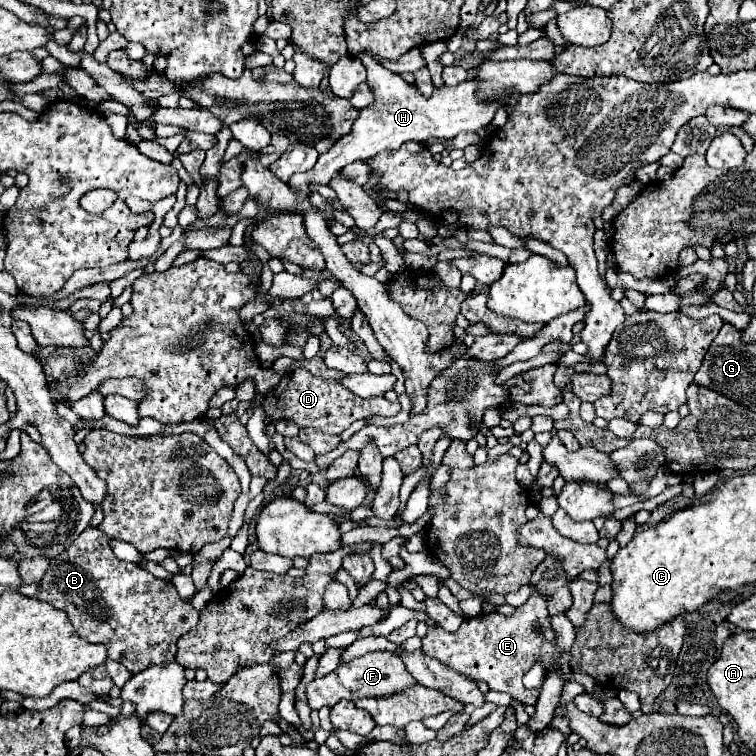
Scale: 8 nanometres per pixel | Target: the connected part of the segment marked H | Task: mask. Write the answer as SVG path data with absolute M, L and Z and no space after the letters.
M367 52L357 54L357 60L367 68L369 86L373 88L375 102L359 112L359 118L353 122L351 134L339 138L325 154L319 154L317 164L301 174L293 174L289 180L291 188L297 188L303 194L311 194L311 186L329 184L337 172L357 160L367 160L377 156L383 150L397 150L405 142L427 142L431 138L453 138L459 132L475 132L479 128L489 126L495 116L497 104L481 104L475 96L477 82L465 80L457 86L439 86L433 90L429 98L425 98L413 84L407 84L399 74L383 68L375 58Z

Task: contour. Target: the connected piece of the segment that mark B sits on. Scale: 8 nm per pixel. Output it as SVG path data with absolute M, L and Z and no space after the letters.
M87 526L67 550L51 558L51 564L41 582L37 586L23 584L21 594L33 596L59 610L65 610L81 638L85 638L87 642L105 644L109 658L121 662L133 674L139 674L151 664L173 662L177 654L177 640L189 630L193 630L199 622L199 612L179 598L177 590L173 590L173 584L155 578L151 572L137 564L119 560L113 554L105 534L101 534L99 526Z

